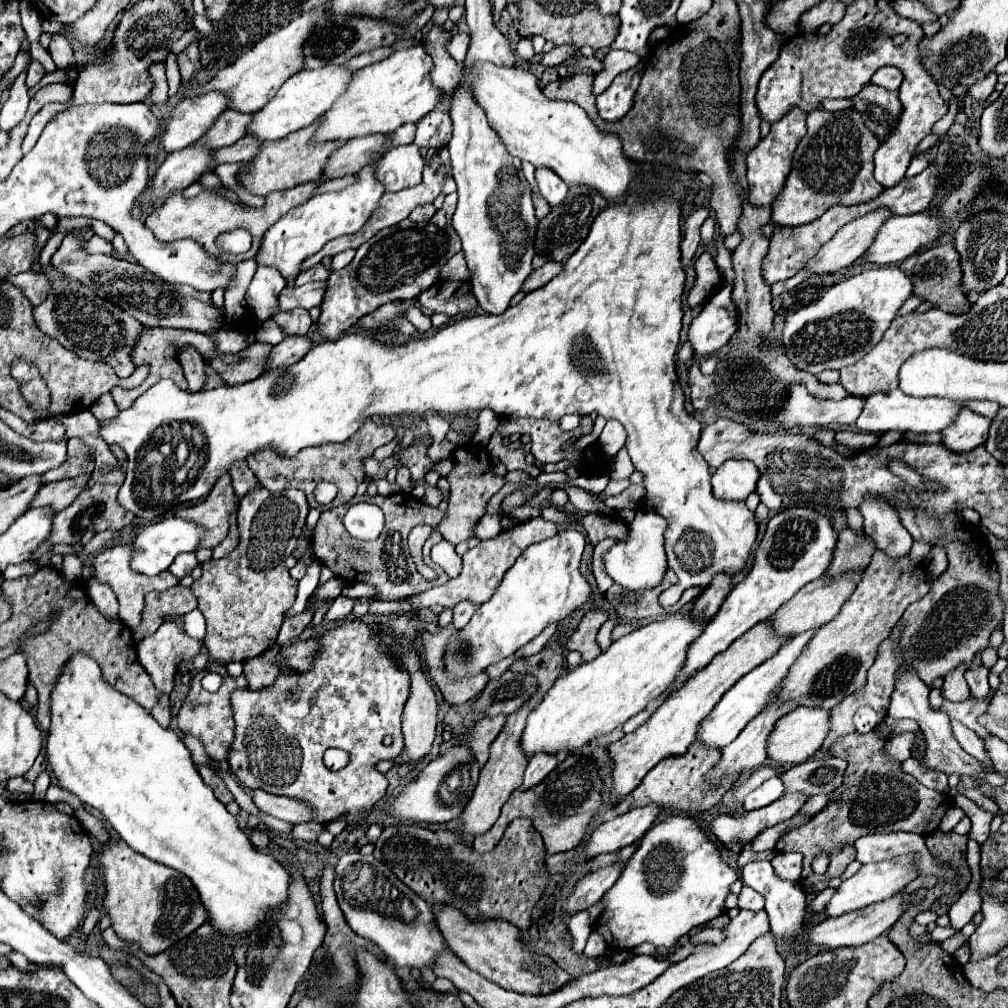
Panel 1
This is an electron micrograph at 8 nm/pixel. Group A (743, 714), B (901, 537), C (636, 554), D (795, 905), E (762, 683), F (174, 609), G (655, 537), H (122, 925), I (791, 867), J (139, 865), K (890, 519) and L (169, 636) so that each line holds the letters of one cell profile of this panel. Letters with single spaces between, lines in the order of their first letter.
A E
B K
C G
D
F
H J
I
L

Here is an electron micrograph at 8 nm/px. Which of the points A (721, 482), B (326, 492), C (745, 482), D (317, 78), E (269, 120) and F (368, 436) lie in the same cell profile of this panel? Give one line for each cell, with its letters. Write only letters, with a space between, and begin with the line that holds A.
A C
B
D E
F

